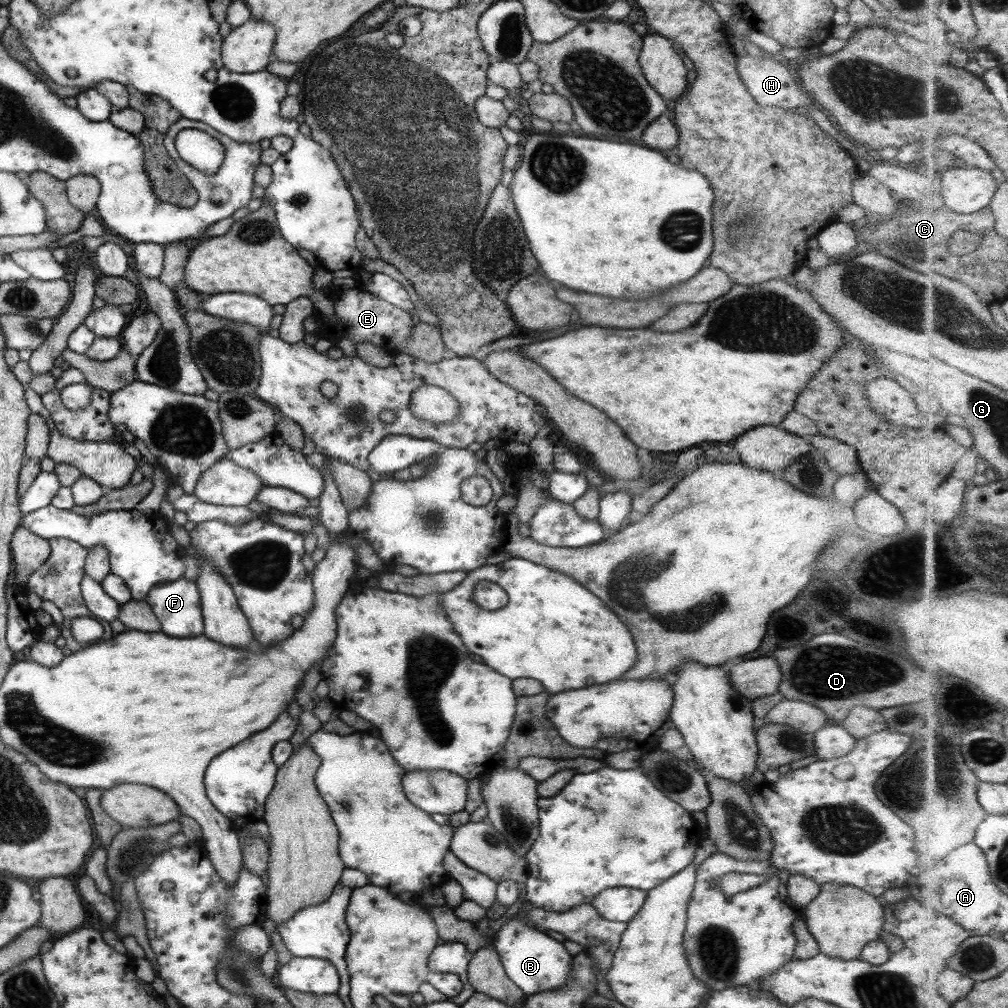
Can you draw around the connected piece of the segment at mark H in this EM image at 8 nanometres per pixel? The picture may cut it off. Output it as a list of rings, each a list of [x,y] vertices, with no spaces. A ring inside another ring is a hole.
[[[746,54],[736,59],[736,68],[739,80],[743,82],[743,86],[759,106],[779,107],[785,110],[797,106],[815,108],[811,98],[801,93],[799,85],[793,80],[789,70],[770,56],[752,57]]]

